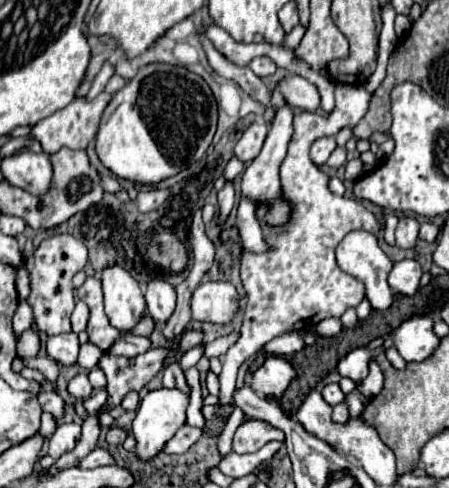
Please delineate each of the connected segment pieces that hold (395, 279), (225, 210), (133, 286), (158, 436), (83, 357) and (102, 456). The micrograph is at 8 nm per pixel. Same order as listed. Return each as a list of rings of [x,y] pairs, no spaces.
[[[401,260],[393,264],[393,270],[389,274],[389,286],[395,294],[413,296],[419,288],[421,280],[421,266],[415,260]]]
[[[227,180],[225,186],[219,190],[219,224],[225,224],[229,212],[233,210],[235,204],[235,192],[233,192],[233,182]]]
[[[119,266],[103,270],[101,282],[105,294],[105,314],[111,326],[117,330],[133,330],[147,310],[139,284]]]
[[[161,386],[157,390],[147,392],[147,396],[141,398],[139,408],[137,408],[137,416],[131,426],[135,440],[137,440],[135,452],[139,454],[141,460],[151,460],[153,456],[157,456],[163,450],[165,442],[185,424],[187,406],[189,406],[189,394],[179,388],[163,388]]]
[[[87,342],[87,344],[83,344],[83,346],[81,346],[81,352],[79,352],[79,360],[77,360],[77,364],[89,370],[89,368],[97,366],[97,362],[99,362],[99,358],[101,358],[101,356],[103,356],[103,350],[101,350],[101,348],[97,348],[95,344]]]
[[[95,448],[91,454],[87,454],[83,458],[83,462],[79,464],[81,468],[97,468],[97,466],[107,466],[107,464],[113,464],[113,456],[109,450],[105,448]]]

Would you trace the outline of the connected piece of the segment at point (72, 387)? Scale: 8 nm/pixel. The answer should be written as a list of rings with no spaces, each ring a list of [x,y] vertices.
[[[77,374],[71,382],[69,382],[69,388],[67,388],[75,398],[79,398],[79,400],[83,400],[83,398],[87,398],[87,396],[91,396],[91,392],[93,392],[93,386],[91,386],[91,382],[89,382],[89,378],[87,378],[87,374]]]

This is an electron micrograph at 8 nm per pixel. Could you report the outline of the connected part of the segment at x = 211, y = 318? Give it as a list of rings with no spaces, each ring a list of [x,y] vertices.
[[[231,282],[199,284],[191,298],[193,320],[229,324],[239,312],[239,292]]]

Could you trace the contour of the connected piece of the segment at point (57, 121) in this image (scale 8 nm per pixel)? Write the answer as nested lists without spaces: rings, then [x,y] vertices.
[[[101,92],[101,94],[99,94],[97,98],[93,98],[93,100],[87,100],[85,96],[79,96],[79,98],[75,98],[71,104],[67,104],[65,108],[53,112],[51,116],[47,116],[47,118],[43,118],[41,122],[37,122],[35,126],[31,126],[29,136],[35,138],[35,140],[41,144],[41,148],[43,148],[45,154],[55,154],[55,152],[61,150],[63,146],[67,146],[67,148],[71,148],[71,150],[85,150],[87,144],[89,144],[89,142],[95,138],[95,134],[97,134],[99,118],[101,118],[101,114],[103,114],[103,110],[105,110],[105,106],[107,106],[109,100],[111,100],[111,94],[107,94],[107,92]]]

